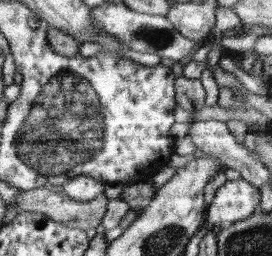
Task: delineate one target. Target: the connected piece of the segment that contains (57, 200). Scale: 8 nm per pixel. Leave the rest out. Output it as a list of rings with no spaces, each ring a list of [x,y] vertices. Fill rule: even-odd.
[[[48,185],[22,191],[17,197],[19,211],[40,212],[47,218],[69,227],[86,229],[101,225],[111,199],[101,192],[91,203],[78,202],[69,198],[58,185]]]

